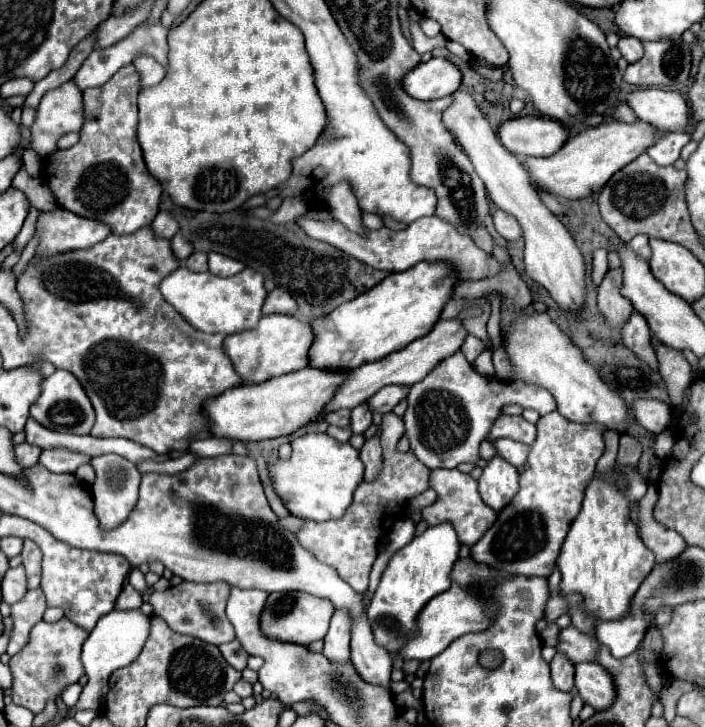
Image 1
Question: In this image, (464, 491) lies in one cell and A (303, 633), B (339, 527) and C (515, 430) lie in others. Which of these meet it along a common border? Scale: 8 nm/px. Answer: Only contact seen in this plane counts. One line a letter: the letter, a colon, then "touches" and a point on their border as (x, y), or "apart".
A: apart
B: touches (429, 478)
C: apart

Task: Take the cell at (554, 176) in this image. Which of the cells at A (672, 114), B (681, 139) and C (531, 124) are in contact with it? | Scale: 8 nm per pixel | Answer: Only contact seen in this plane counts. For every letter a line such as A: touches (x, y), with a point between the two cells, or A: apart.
A: touches (652, 126)
B: touches (653, 143)
C: touches (547, 155)

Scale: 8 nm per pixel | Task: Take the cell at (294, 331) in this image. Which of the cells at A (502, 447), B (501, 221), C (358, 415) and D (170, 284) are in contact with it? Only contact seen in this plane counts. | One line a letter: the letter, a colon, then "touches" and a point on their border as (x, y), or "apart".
A: apart
B: apart
C: apart
D: touches (246, 329)

